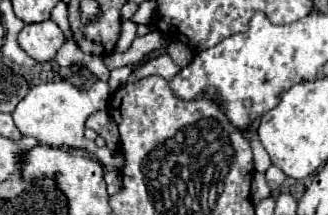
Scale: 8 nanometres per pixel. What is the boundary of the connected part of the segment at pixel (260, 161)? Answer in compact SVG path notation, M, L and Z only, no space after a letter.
M249 125L243 133L245 133L245 137L249 139L251 149L253 149L253 155L255 155L255 169L261 171L261 173L265 173L265 171L269 169L269 165L271 165L271 159L269 159L267 151L263 149L263 145L261 145L261 141L259 141L259 137L257 137L257 131L251 131L251 125Z

